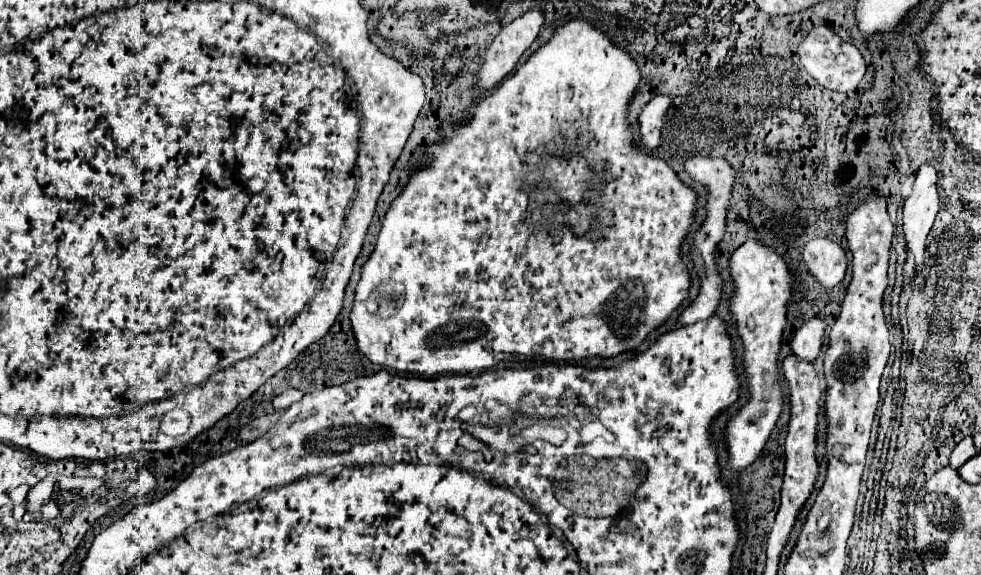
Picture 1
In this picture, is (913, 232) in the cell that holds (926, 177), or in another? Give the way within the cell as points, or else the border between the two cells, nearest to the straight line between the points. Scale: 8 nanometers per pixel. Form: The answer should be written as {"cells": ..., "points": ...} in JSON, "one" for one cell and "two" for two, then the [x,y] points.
{"cells":"one","points":[[921,205]]}

